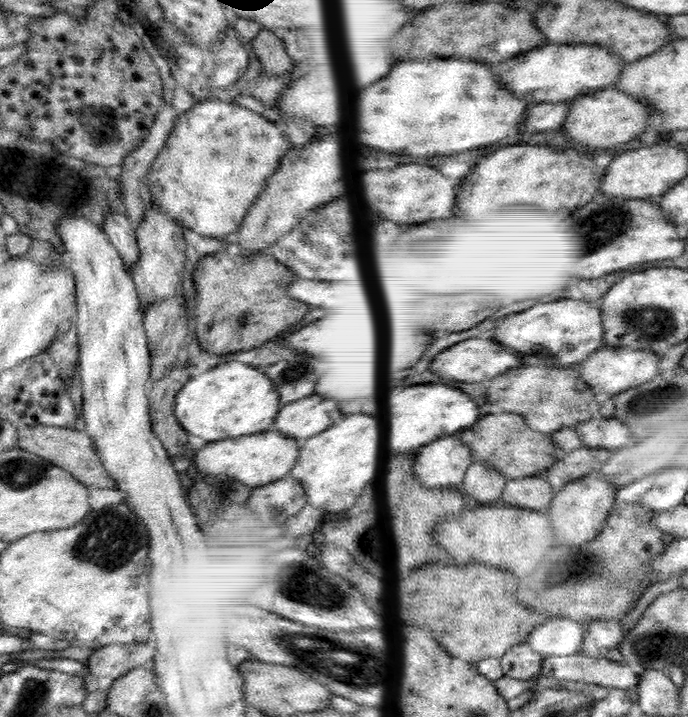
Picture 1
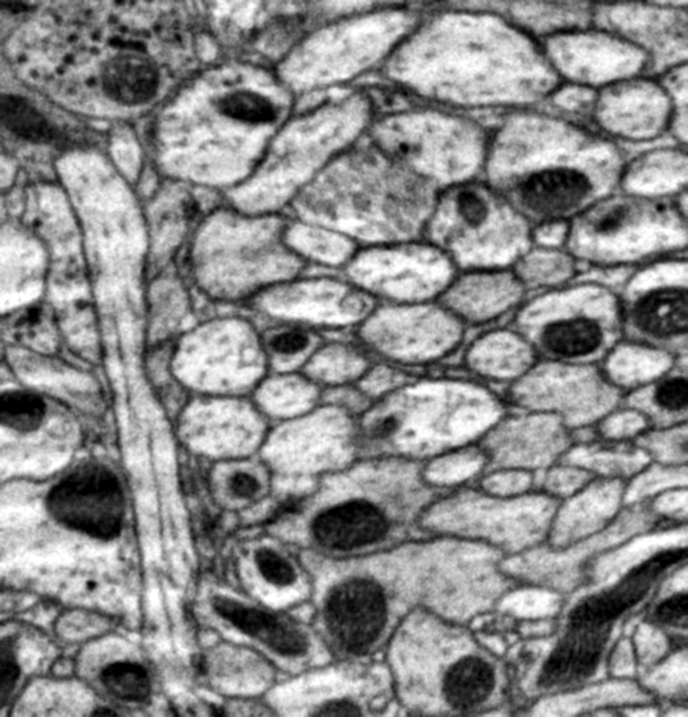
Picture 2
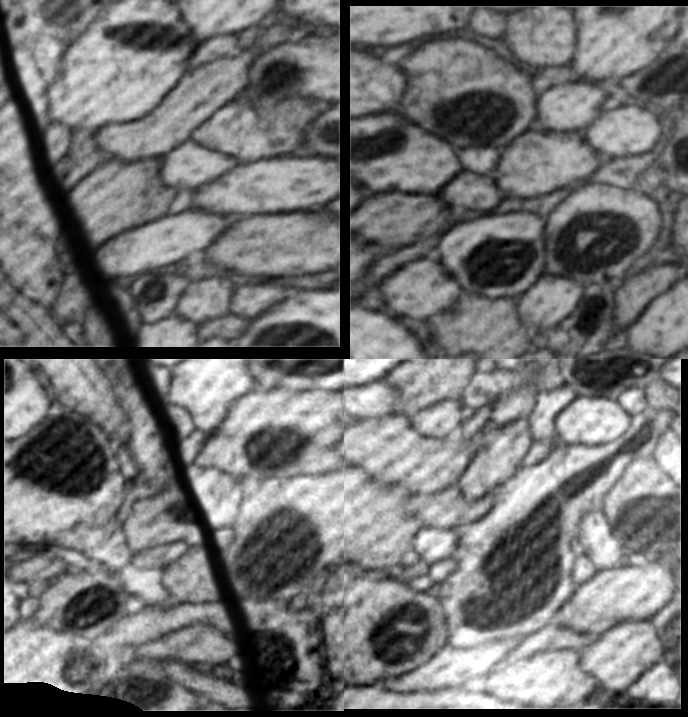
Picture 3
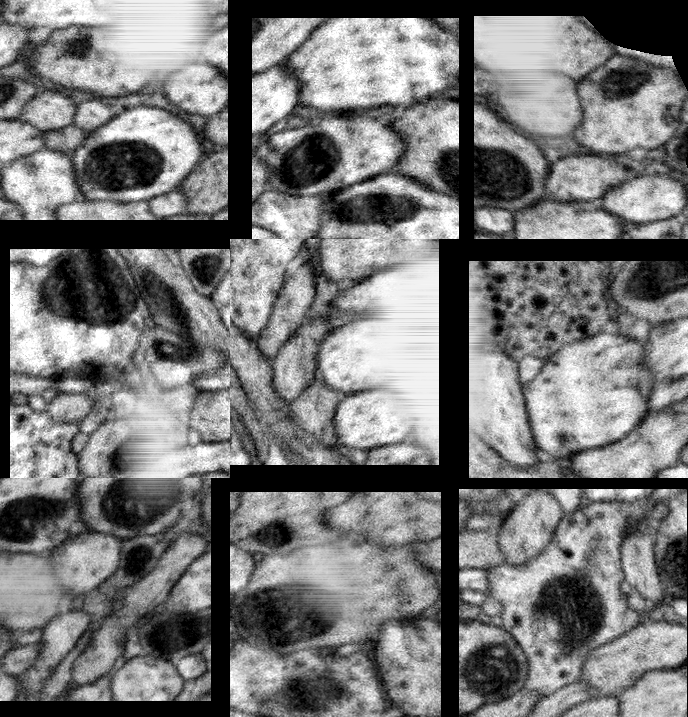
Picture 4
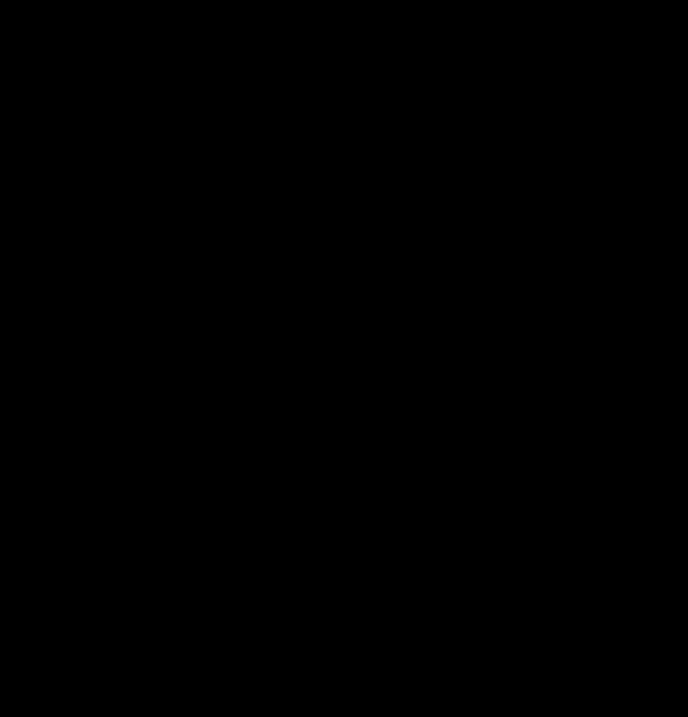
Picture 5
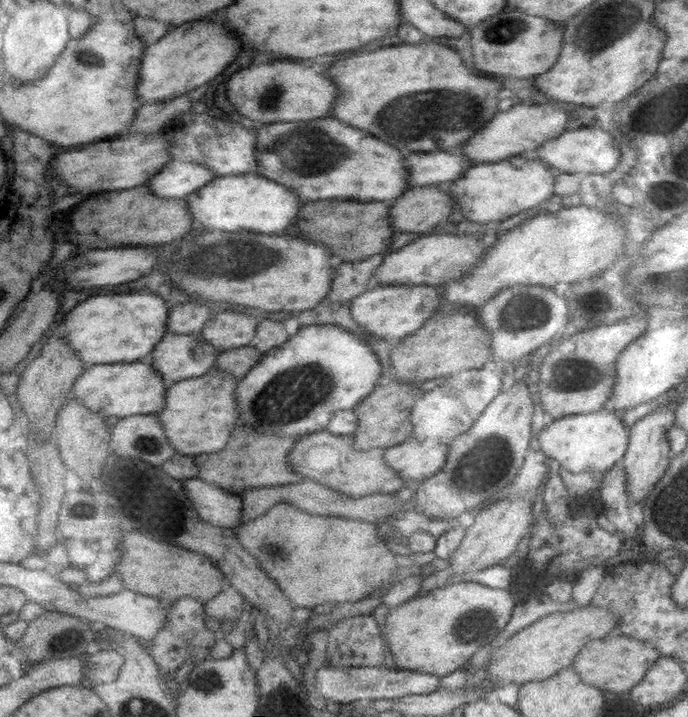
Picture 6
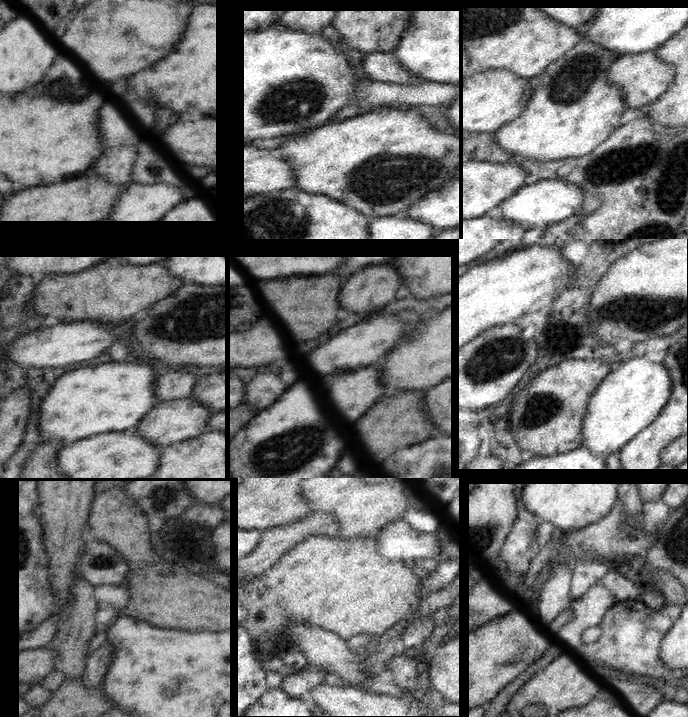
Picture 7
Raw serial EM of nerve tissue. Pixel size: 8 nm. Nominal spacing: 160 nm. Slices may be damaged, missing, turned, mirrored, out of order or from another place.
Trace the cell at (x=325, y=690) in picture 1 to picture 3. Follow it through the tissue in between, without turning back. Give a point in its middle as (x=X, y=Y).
(x=203, y=575)

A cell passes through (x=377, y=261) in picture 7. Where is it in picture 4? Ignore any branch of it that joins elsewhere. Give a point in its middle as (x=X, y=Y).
(x=489, y=221)

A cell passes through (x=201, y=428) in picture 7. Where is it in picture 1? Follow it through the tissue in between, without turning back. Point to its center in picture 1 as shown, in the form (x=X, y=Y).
(x=308, y=417)

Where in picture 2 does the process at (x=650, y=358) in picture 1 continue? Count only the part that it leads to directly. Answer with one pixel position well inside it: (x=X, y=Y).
(x=630, y=363)

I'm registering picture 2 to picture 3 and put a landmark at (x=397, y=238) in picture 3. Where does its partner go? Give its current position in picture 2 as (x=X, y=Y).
(x=460, y=318)

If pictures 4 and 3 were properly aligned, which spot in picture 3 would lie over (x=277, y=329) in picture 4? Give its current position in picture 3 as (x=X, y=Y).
(x=49, y=273)

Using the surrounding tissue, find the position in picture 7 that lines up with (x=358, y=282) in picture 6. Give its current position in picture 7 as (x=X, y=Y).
(x=327, y=359)

